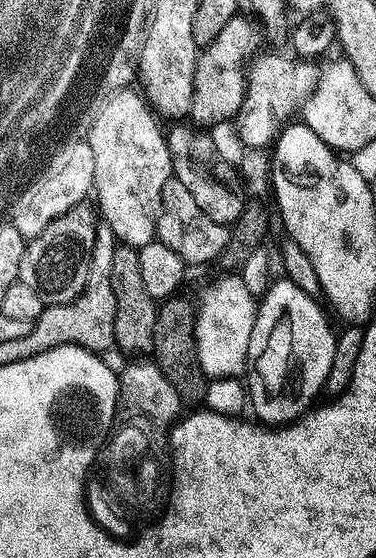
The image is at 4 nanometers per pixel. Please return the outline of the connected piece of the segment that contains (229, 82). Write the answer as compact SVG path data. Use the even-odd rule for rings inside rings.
M236 16L222 26L222 34L214 38L196 57L196 73L194 74L194 94L192 95L191 119L197 125L220 124L223 120L231 121L236 113L245 107L244 104L244 60L249 53L244 49L244 22L236 24Z

